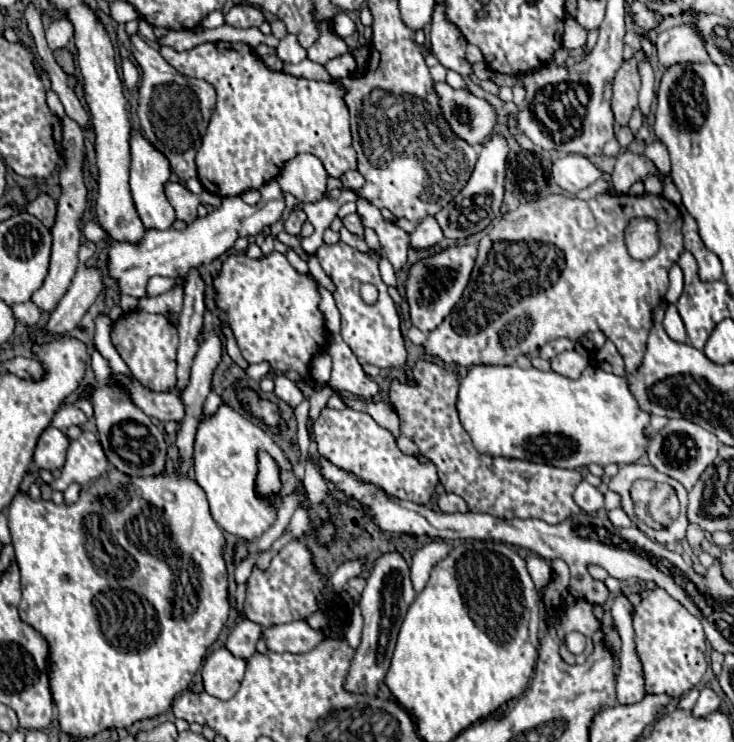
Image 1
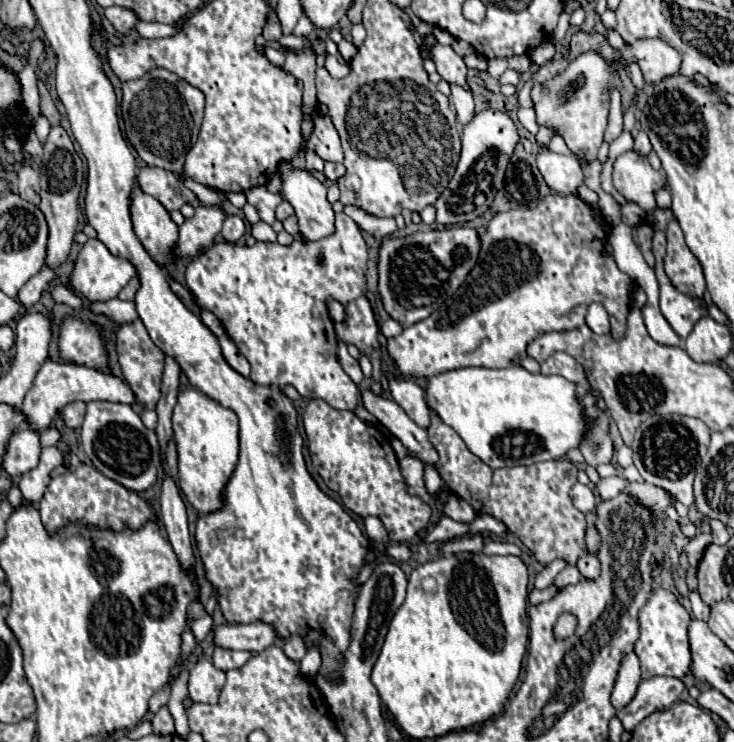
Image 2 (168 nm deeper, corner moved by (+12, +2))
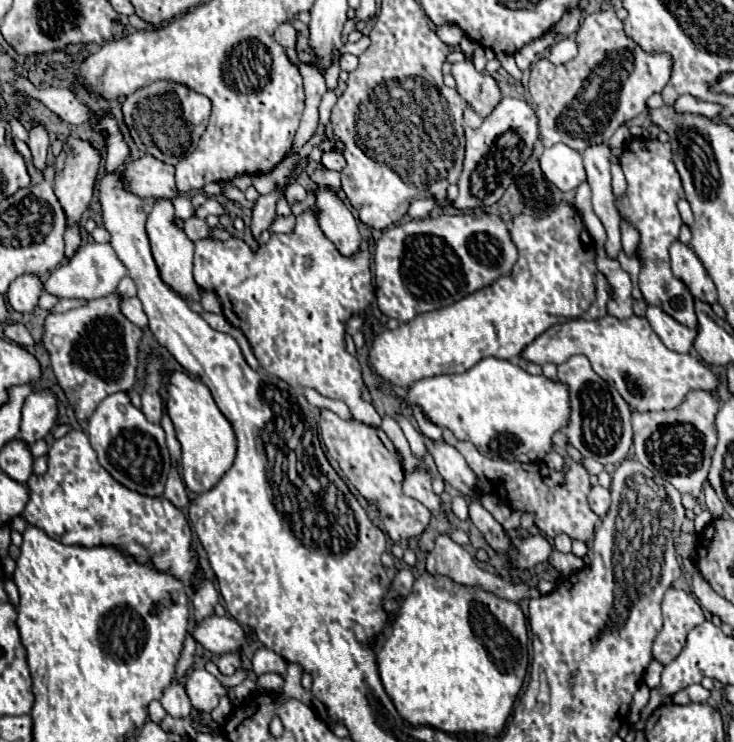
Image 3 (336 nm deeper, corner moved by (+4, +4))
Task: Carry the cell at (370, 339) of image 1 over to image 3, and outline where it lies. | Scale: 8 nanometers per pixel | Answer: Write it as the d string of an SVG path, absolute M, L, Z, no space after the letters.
M414 408L414 418L416 418L418 426L420 426L420 432L422 432L426 438L430 438L430 440L434 440L434 442L442 442L442 428L438 428L438 426L434 426L430 420L426 420L426 416L422 414L420 408Z

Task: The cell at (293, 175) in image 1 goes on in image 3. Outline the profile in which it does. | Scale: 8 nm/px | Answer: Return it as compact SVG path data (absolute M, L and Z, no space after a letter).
M328 188L316 190L316 206L318 222L322 232L334 242L334 246L344 256L354 256L360 250L360 232L352 212L344 206L344 202L332 194Z

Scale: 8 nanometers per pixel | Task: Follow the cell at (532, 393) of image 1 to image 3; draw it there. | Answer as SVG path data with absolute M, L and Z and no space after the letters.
M482 358L476 366L472 366L462 374L432 376L418 380L412 386L408 386L402 402L408 408L418 406L432 424L452 430L452 434L460 440L472 442L484 456L494 460L498 458L516 460L524 464L540 462L550 452L552 434L564 428L570 416L568 388L562 382L552 382L546 380L544 376L532 376L526 370L522 370L518 364L500 358Z

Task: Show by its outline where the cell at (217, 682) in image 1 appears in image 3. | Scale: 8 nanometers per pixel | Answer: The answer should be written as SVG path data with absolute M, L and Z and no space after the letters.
M194 668L186 678L186 694L196 710L212 712L218 706L220 696L226 694L226 688L208 670Z

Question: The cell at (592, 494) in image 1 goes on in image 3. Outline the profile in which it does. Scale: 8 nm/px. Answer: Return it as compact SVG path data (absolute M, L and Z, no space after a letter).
M594 486L588 494L588 502L590 502L590 508L594 514L598 514L600 518L606 516L608 508L610 508L610 490L602 488L602 486Z

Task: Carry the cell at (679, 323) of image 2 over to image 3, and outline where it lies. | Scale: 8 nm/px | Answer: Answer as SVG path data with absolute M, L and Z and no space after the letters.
M634 138L628 148L620 156L620 166L626 176L626 192L616 198L620 216L628 220L630 226L634 226L640 232L638 252L642 260L640 270L640 290L644 300L650 306L656 306L664 310L668 316L672 316L676 322L696 328L696 314L694 314L694 298L686 284L676 278L670 270L670 258L668 248L674 240L678 240L680 220L676 202L684 198L684 188L680 174L672 162L672 148L670 142L650 140L650 138Z

